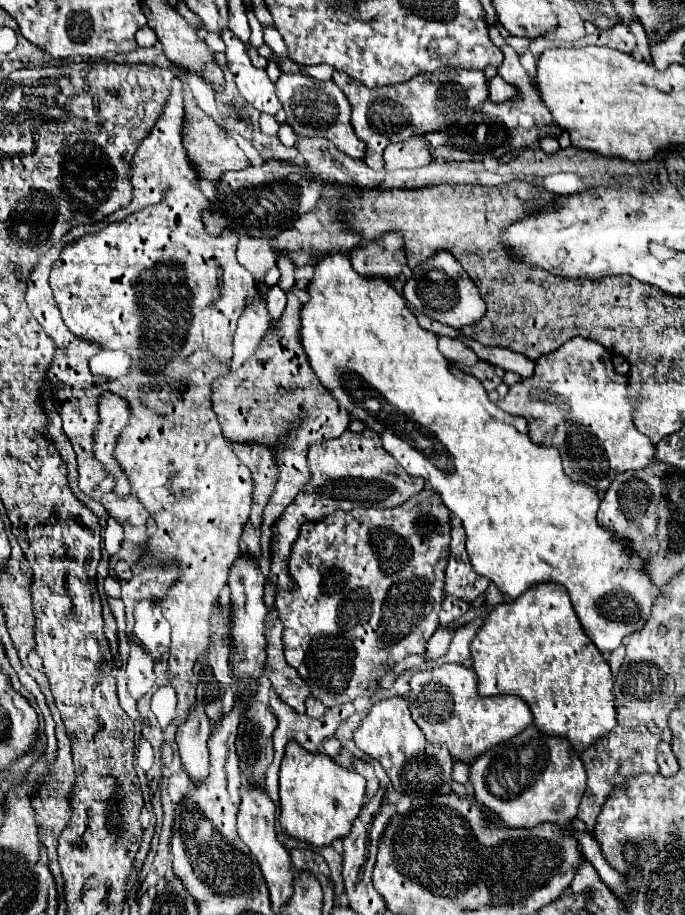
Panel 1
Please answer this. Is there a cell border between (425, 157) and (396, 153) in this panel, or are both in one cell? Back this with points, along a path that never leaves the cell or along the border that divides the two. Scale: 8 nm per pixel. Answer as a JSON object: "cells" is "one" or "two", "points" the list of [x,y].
{"cells":"one","points":[[403,157]]}

